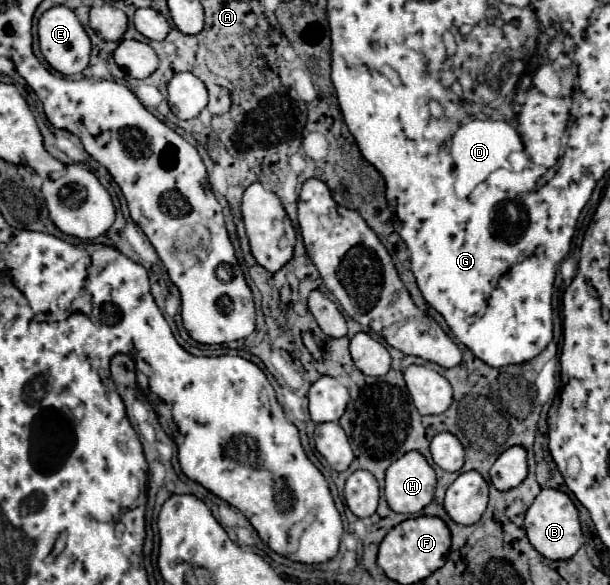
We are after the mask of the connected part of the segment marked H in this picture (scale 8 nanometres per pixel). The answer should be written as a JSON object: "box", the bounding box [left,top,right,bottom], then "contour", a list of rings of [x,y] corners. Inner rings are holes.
{"box":[386,451,436,513],"contour":[[[408,451],[386,469],[386,501],[396,513],[420,513],[434,497],[436,473],[418,453]]]}

